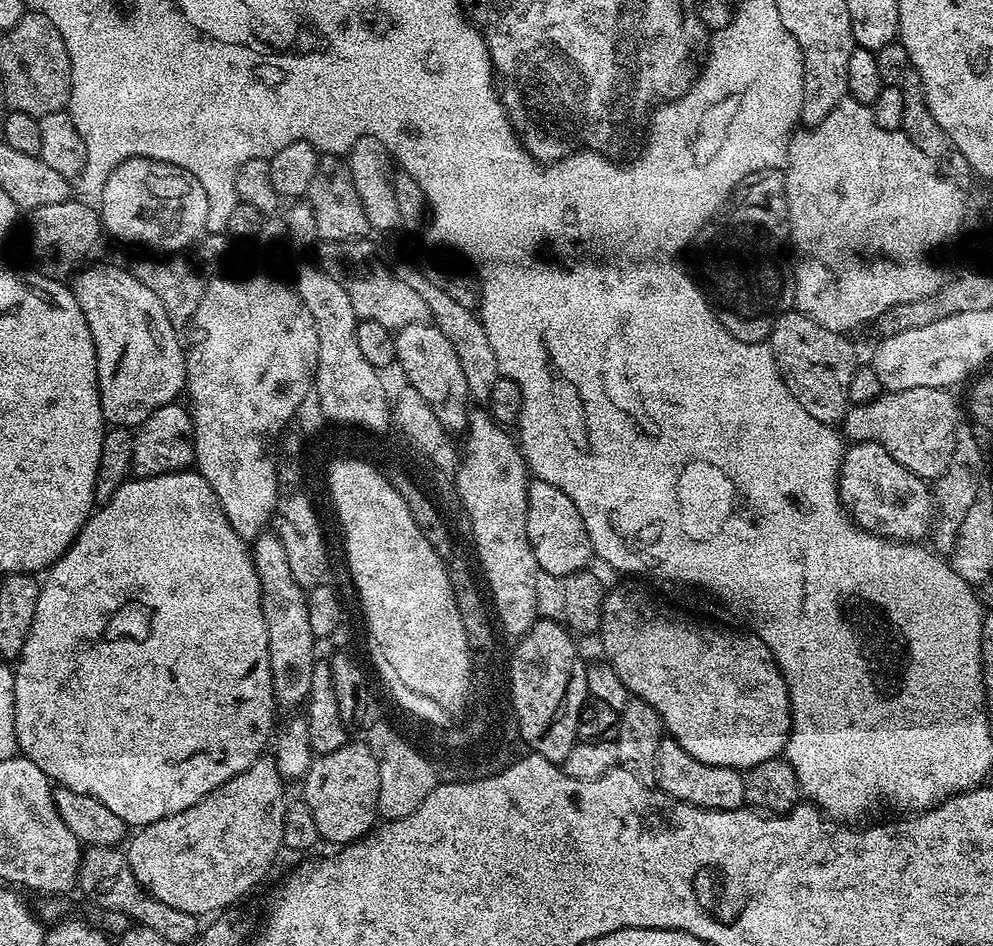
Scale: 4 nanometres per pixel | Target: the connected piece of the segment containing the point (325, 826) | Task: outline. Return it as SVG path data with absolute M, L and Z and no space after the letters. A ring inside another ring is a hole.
M349 742L325 756L316 756L302 777L302 799L310 806L321 841L343 846L361 840L378 824L378 762L366 742Z

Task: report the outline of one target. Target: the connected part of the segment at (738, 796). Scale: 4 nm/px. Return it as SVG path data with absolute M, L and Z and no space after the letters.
M671 738L658 742L654 784L661 792L699 808L738 810L745 807L746 786L744 772L741 769L710 766L706 762L698 762L698 758L686 754L686 750L682 750L682 746L678 746L678 742Z

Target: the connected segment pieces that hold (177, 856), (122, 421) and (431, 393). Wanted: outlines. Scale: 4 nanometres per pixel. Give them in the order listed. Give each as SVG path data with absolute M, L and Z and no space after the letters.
M264 754L246 770L242 770L242 774L234 774L230 782L222 782L222 786L210 790L210 794L194 802L194 806L158 822L137 827L133 831L136 833L133 836L131 833L126 844L134 878L158 902L164 902L167 906L199 918L204 918L207 912L220 914L231 909L228 907L235 900L242 899L271 870L276 855L282 852L286 807L284 787L286 782L280 775L275 759Z
M92 264L77 274L76 281L71 281L70 287L94 338L98 390L105 421L112 426L135 429L137 424L150 418L150 414L154 414L158 406L173 403L179 397L176 395L185 391L186 348L185 345L180 345L180 340L176 337L177 325L172 324L162 302L158 302L158 294L152 293L147 286L142 286L142 282L138 282L138 278L134 278L127 267Z
M432 322L411 324L399 329L395 333L395 338L396 364L404 371L404 376L408 379L405 381L414 390L418 390L418 394L422 394L426 402L430 402L430 410L438 414L438 422L445 433L463 433L468 426L470 397L461 363L458 362L457 351L449 339Z

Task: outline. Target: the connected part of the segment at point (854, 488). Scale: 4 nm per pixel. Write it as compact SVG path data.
M852 442L845 447L840 463L840 498L859 528L887 540L920 542L934 524L934 496L921 476L915 476L902 462L894 462L874 442Z

